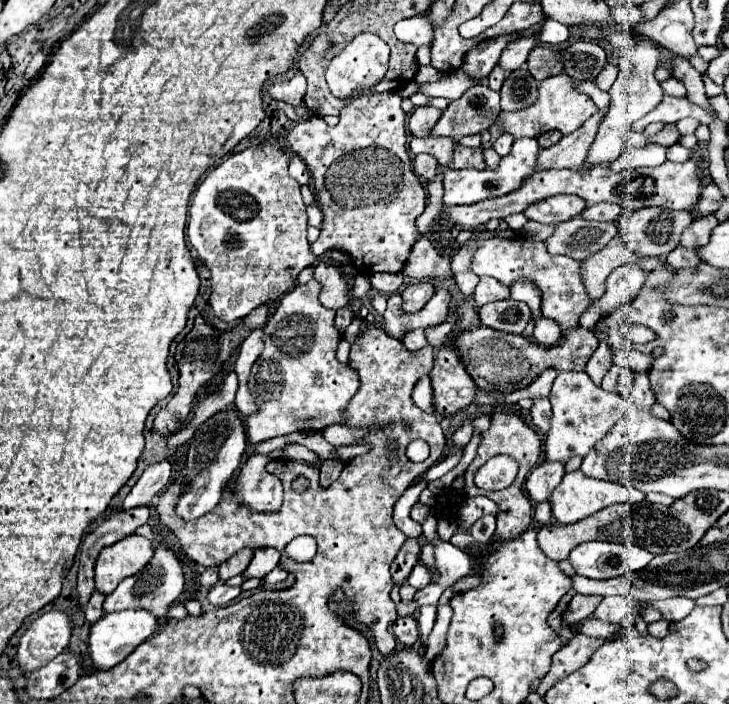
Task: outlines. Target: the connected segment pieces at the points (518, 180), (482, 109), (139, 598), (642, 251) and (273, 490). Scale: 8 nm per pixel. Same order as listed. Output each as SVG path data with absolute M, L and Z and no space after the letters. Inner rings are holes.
M515 139L511 153L505 155L495 171L491 169L445 169L443 173L443 185L445 185L445 205L471 205L493 197L503 197L515 189L519 189L525 179L529 179L537 171L537 157L539 157L539 145L535 139Z
M475 85L443 111L433 135L459 141L465 135L489 129L499 111L499 93L487 85Z
M157 545L155 555L149 561L149 565L145 565L137 575L123 579L119 583L119 587L111 595L107 595L107 599L103 603L103 611L115 613L115 611L123 611L123 609L129 609L129 607L141 607L141 609L147 609L147 611L155 611L155 615L161 621L169 621L171 617L169 617L167 611L173 605L173 601L181 595L183 585L185 585L185 577L183 577L183 569L181 569L179 559L175 557L175 553L171 549L167 549L163 545Z
M651 207L651 209L637 209L633 213L623 213L619 219L619 235L625 245L631 245L637 255L641 257L665 257L671 253L679 241L681 233L689 227L693 217L689 211L669 211L661 207Z
M283 449L271 451L269 455L253 455L243 465L237 477L237 489L233 495L243 501L243 505L255 511L275 511L283 503L283 487L275 475L265 471L265 465L273 459L281 459Z

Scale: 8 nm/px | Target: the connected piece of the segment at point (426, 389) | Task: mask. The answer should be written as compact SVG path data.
M423 375L421 381L415 383L413 403L417 403L425 413L435 413L435 409L433 409L433 389L431 389L429 375Z

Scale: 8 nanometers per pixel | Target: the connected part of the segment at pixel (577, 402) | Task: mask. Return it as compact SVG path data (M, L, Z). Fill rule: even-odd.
M567 371L559 373L549 401L553 405L553 419L551 429L545 437L545 457L549 461L569 461L575 455L585 457L599 439L605 437L605 433L621 419L621 403L623 397L617 393L609 393L601 387L597 387L587 373Z

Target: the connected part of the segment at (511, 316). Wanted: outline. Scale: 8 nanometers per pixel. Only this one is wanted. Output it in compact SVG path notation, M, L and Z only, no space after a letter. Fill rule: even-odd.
M503 299L503 301L493 301L483 305L479 309L479 319L481 319L481 325L497 331L523 333L523 329L531 319L531 309L525 303Z

